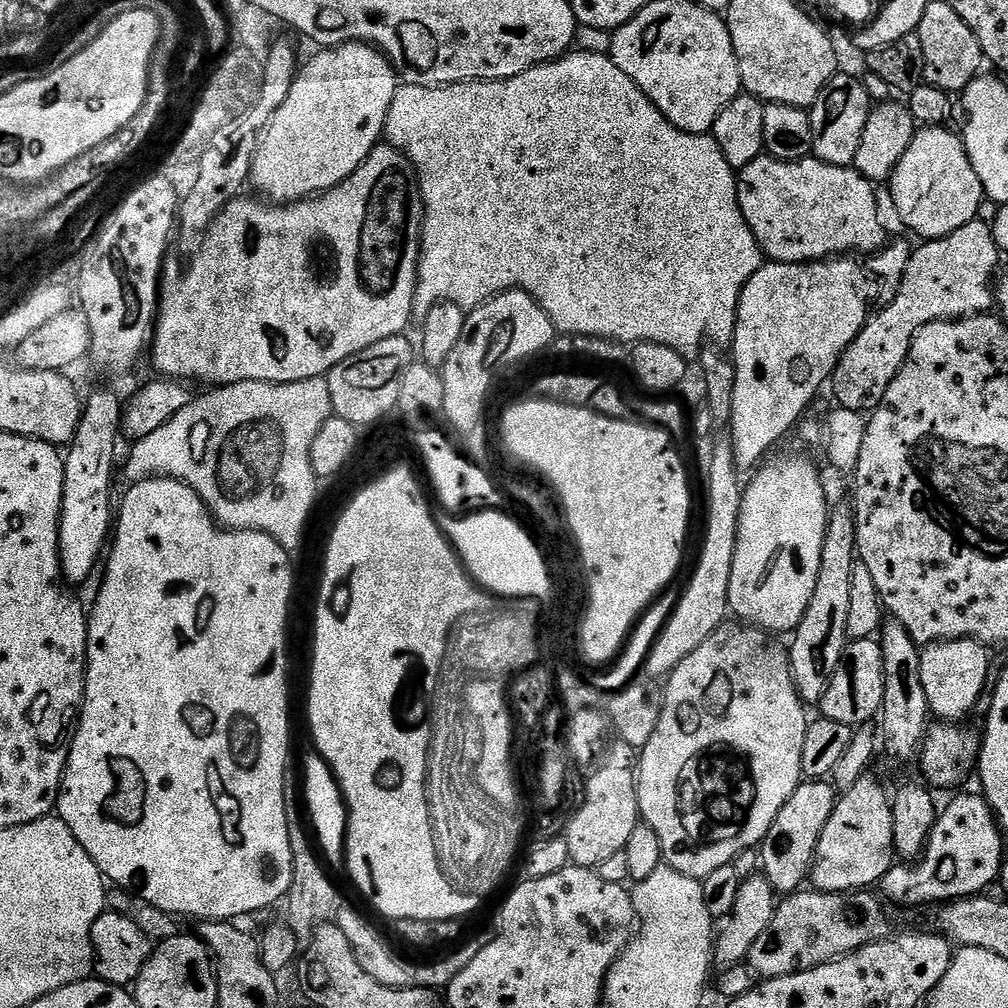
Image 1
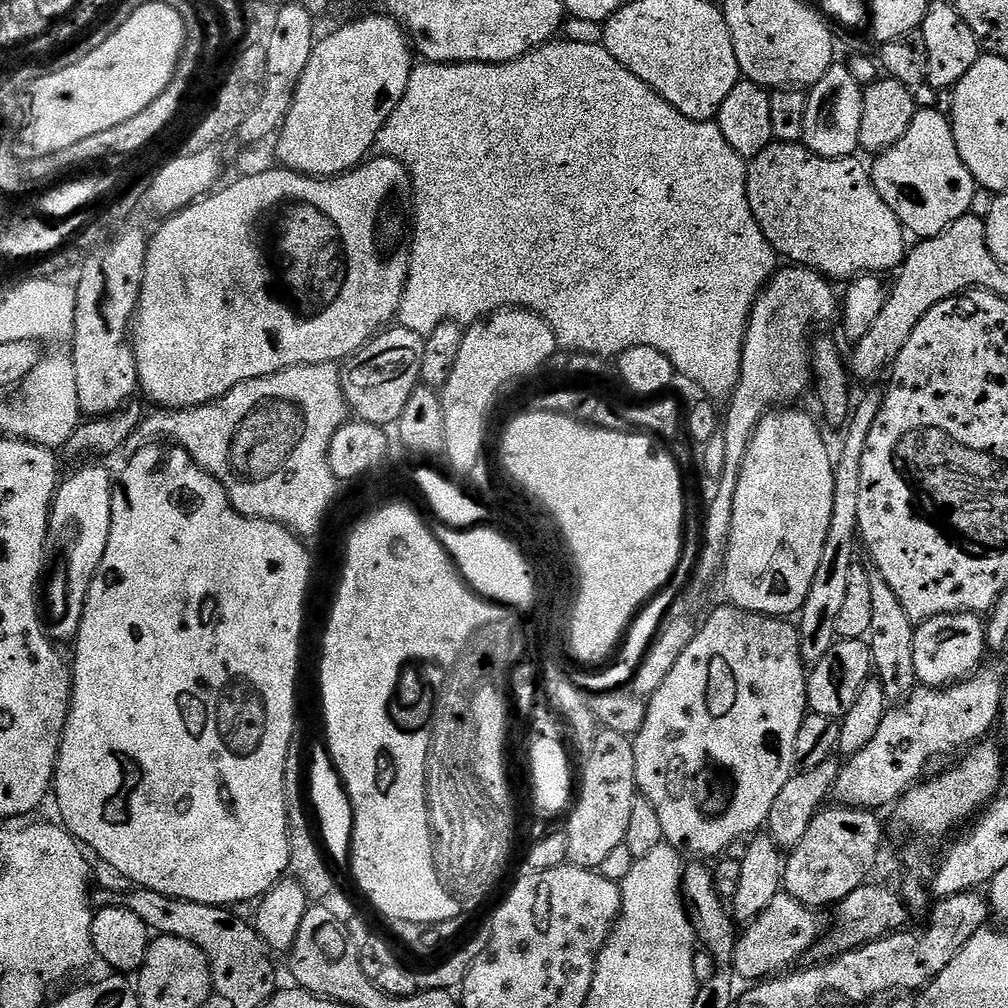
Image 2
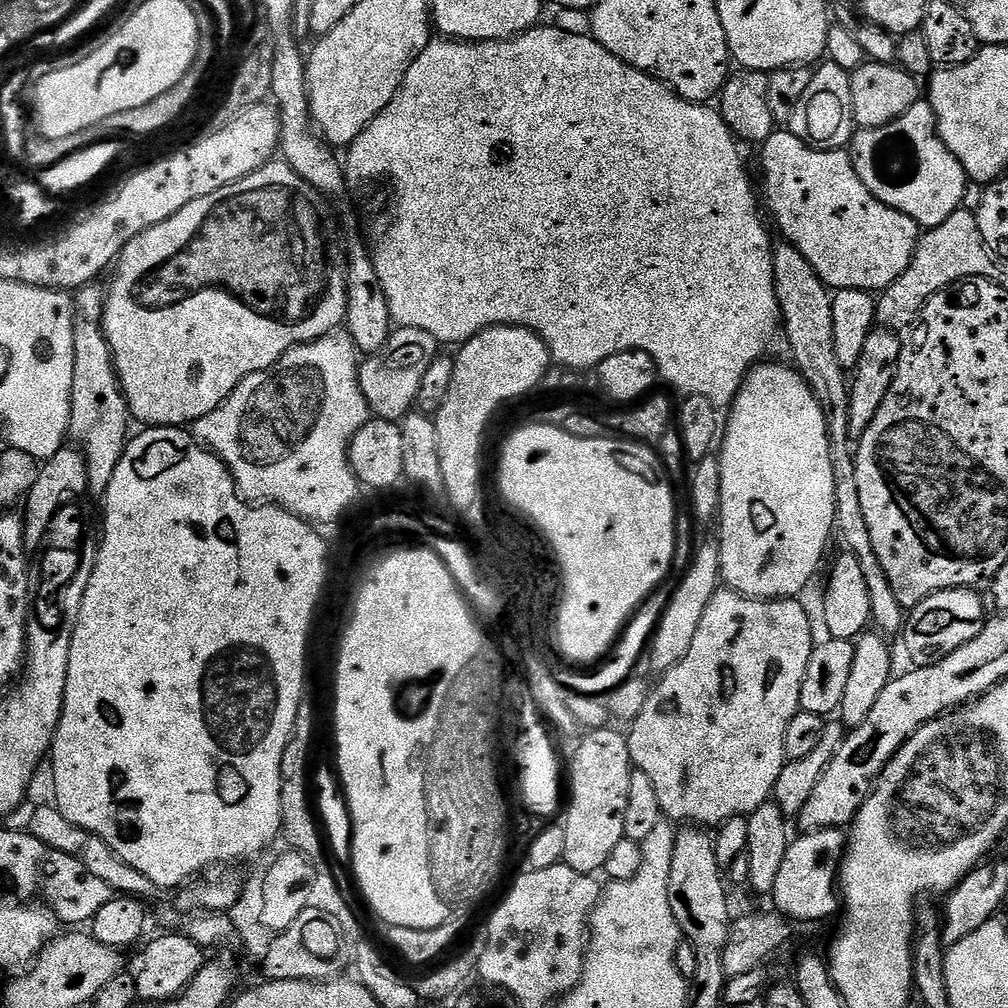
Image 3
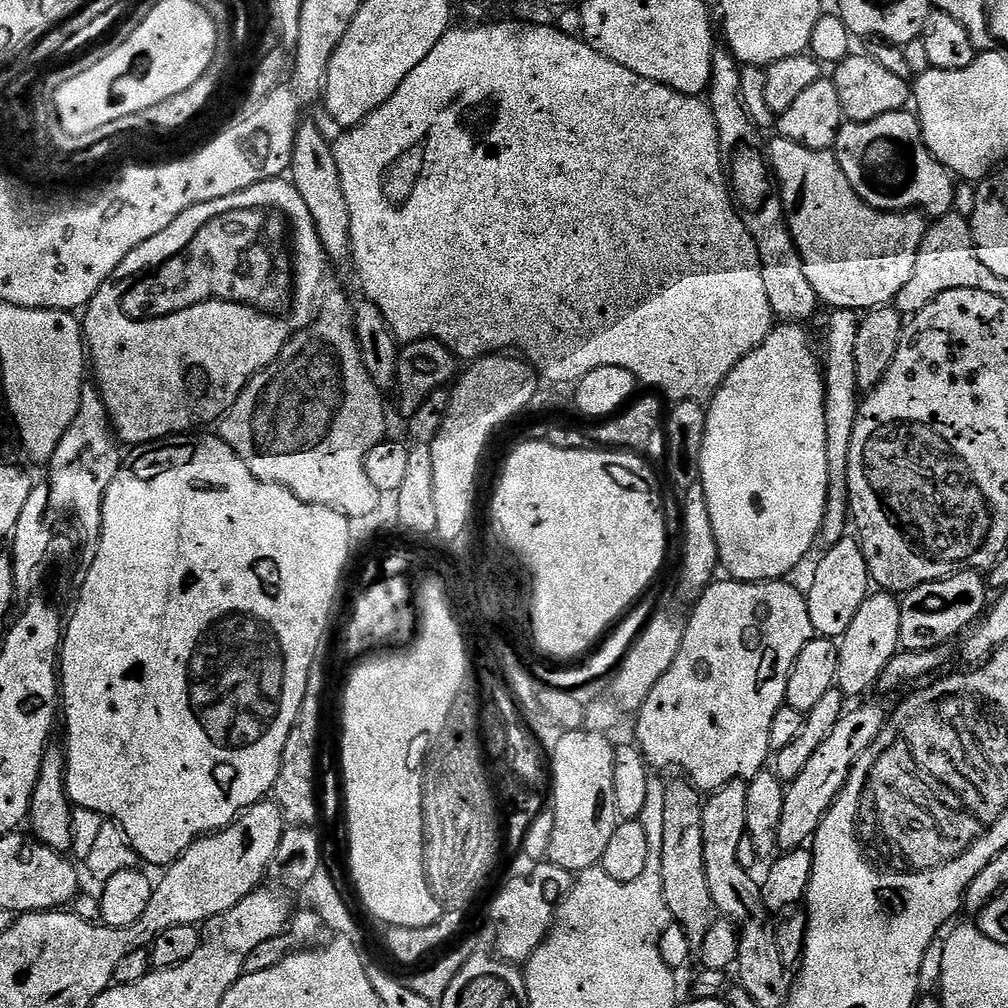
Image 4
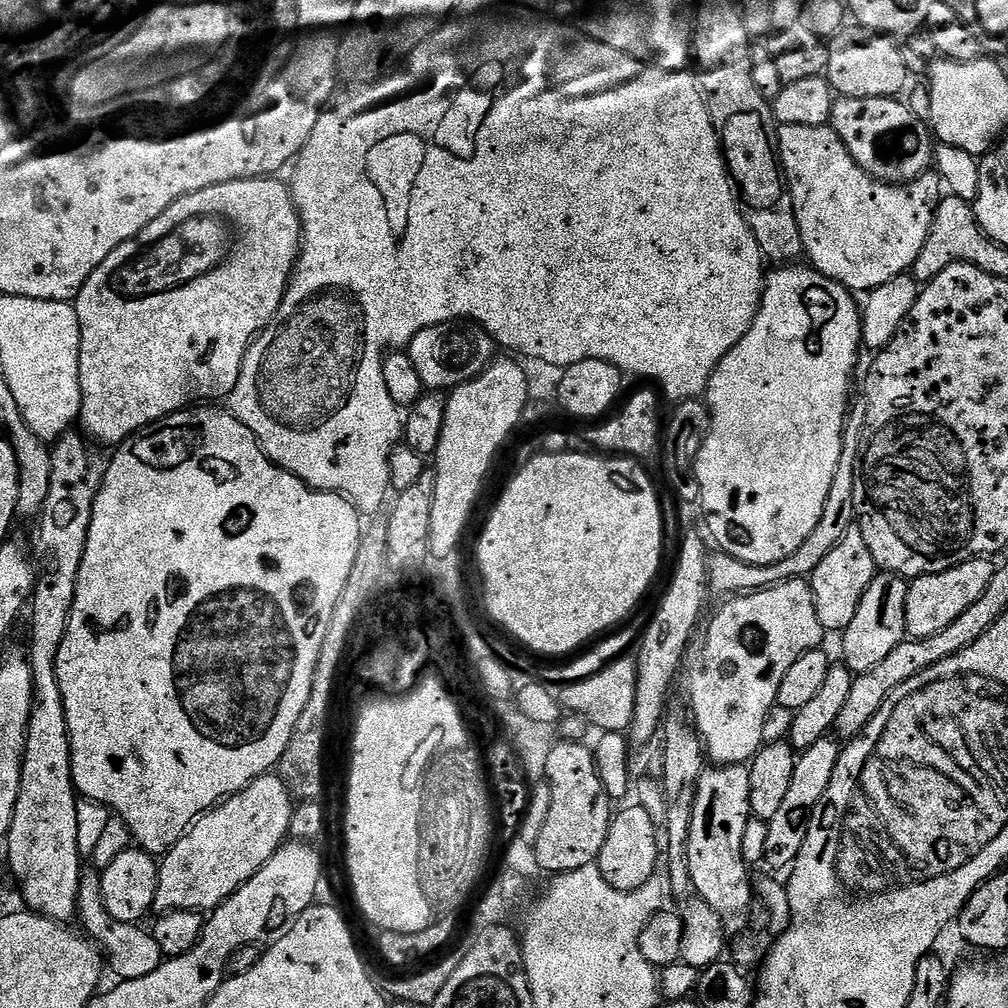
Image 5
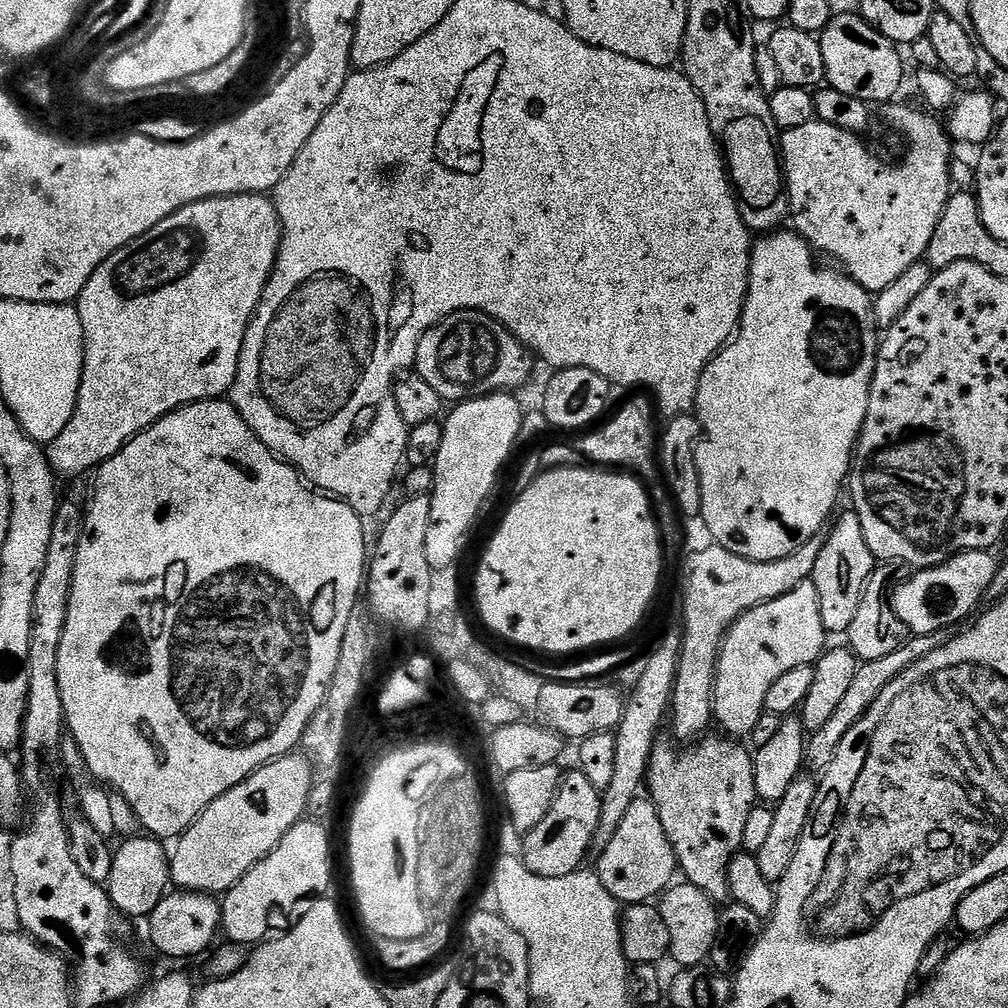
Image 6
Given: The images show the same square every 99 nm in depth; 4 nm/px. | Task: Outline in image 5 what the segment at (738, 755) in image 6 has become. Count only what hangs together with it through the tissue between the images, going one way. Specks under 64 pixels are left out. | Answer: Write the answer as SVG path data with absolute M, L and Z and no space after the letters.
M716 766L711 770L705 770L700 774L700 787L696 789L694 814L692 815L690 834L688 835L688 873L692 879L692 891L699 899L706 902L706 906L710 906L710 910L714 910L714 914L718 914L718 918L722 918L725 933L748 932L750 928L750 913L754 905L754 880L748 877L750 868L749 865L744 863L742 858L742 834L746 834L746 826L752 816L752 807L750 806L750 774L748 773L748 768L744 766Z

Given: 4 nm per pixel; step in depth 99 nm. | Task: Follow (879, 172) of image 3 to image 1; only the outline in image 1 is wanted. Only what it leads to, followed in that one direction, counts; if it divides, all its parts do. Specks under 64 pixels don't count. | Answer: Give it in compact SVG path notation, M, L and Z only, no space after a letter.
M921 127L914 134L914 138L902 154L902 162L892 171L890 187L892 187L892 204L896 207L896 216L913 232L920 236L921 241L937 240L943 236L954 234L954 230L962 230L966 222L977 219L980 207L986 202L982 182L974 172L974 167L967 157L963 139L952 132L947 132L947 127Z

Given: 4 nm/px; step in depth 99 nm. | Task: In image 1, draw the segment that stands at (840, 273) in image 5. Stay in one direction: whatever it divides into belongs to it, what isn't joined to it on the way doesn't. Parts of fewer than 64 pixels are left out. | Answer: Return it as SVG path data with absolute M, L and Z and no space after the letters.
M761 154L758 158L754 158L754 162L750 162L750 166L739 169L736 178L736 201L754 234L754 238L760 243L760 248L769 261L781 264L807 264L814 260L827 260L829 258L840 258L845 254L856 254L852 252L875 254L885 246L886 237L884 238L884 224L880 221L880 204L876 201L876 192L872 188L875 188L873 181L867 180L862 173L856 171L855 167L834 166L815 158L782 162L774 159L773 156Z

